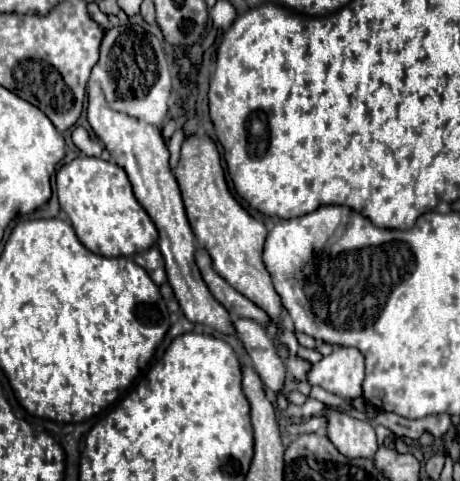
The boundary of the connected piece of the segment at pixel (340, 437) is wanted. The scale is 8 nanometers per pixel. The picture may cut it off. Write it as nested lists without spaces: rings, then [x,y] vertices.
[[[324,410],[328,440],[350,458],[372,458],[378,450],[376,432],[370,424],[346,414],[344,410]]]

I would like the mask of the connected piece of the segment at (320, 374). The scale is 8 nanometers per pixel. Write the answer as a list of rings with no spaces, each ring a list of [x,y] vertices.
[[[334,348],[330,356],[324,356],[312,366],[308,382],[322,386],[324,390],[344,398],[354,400],[362,396],[364,380],[364,356],[358,348]]]

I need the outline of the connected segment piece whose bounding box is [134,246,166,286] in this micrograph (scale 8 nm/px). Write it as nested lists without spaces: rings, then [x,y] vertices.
[[[152,246],[152,248],[144,250],[144,252],[138,252],[138,254],[134,256],[134,262],[136,262],[138,266],[142,266],[158,286],[166,282],[164,258],[162,258],[162,254],[160,254],[158,246]]]

